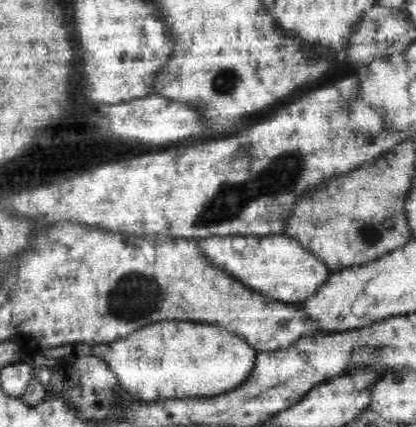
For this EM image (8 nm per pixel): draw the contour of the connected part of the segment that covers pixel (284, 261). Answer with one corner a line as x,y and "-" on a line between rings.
284,233
268,236
240,235
238,238
230,235
209,236
198,239
198,244
208,261
212,262
212,266
224,270
236,280
240,279
245,286
274,301
280,299
280,302
300,305
326,283
332,271
322,259

